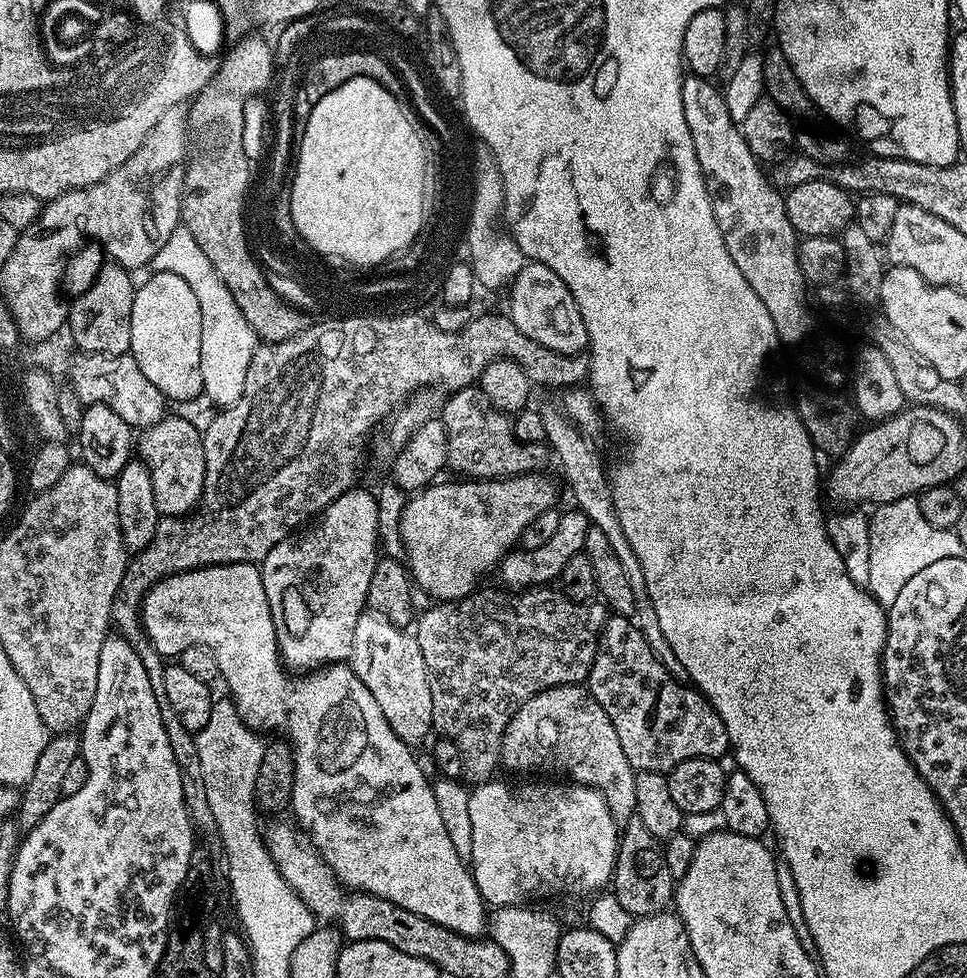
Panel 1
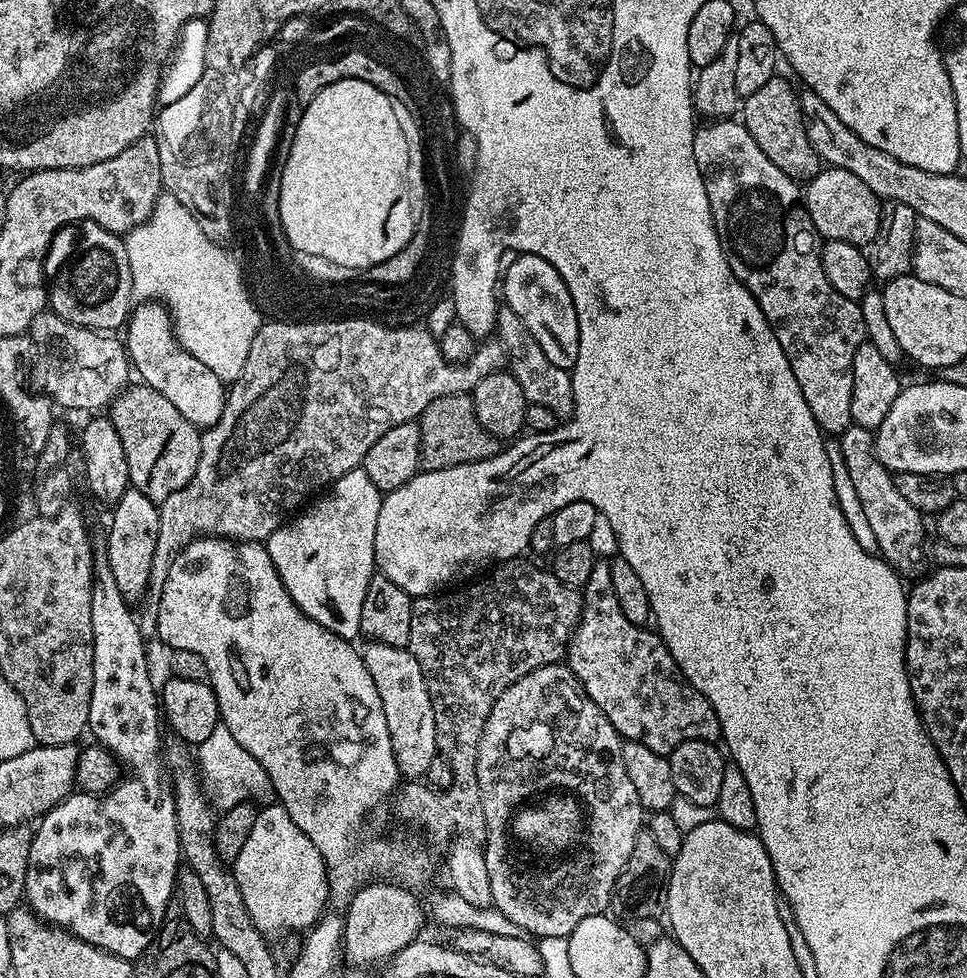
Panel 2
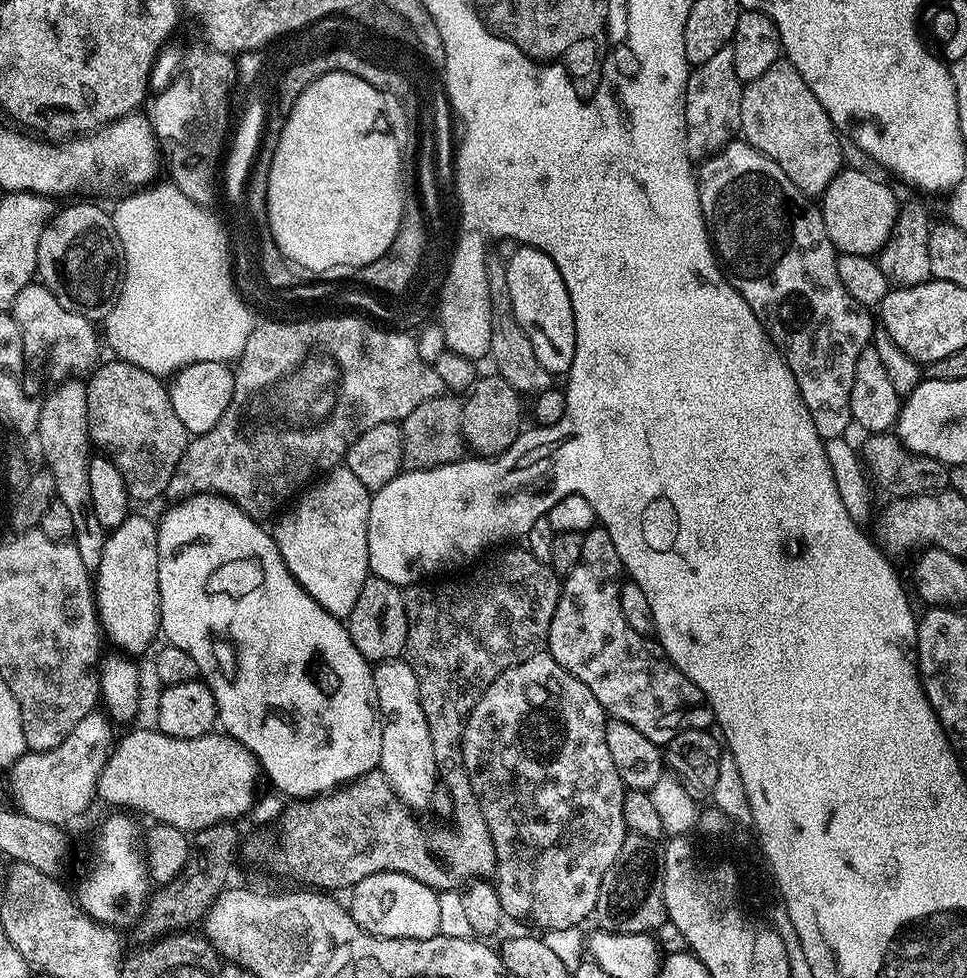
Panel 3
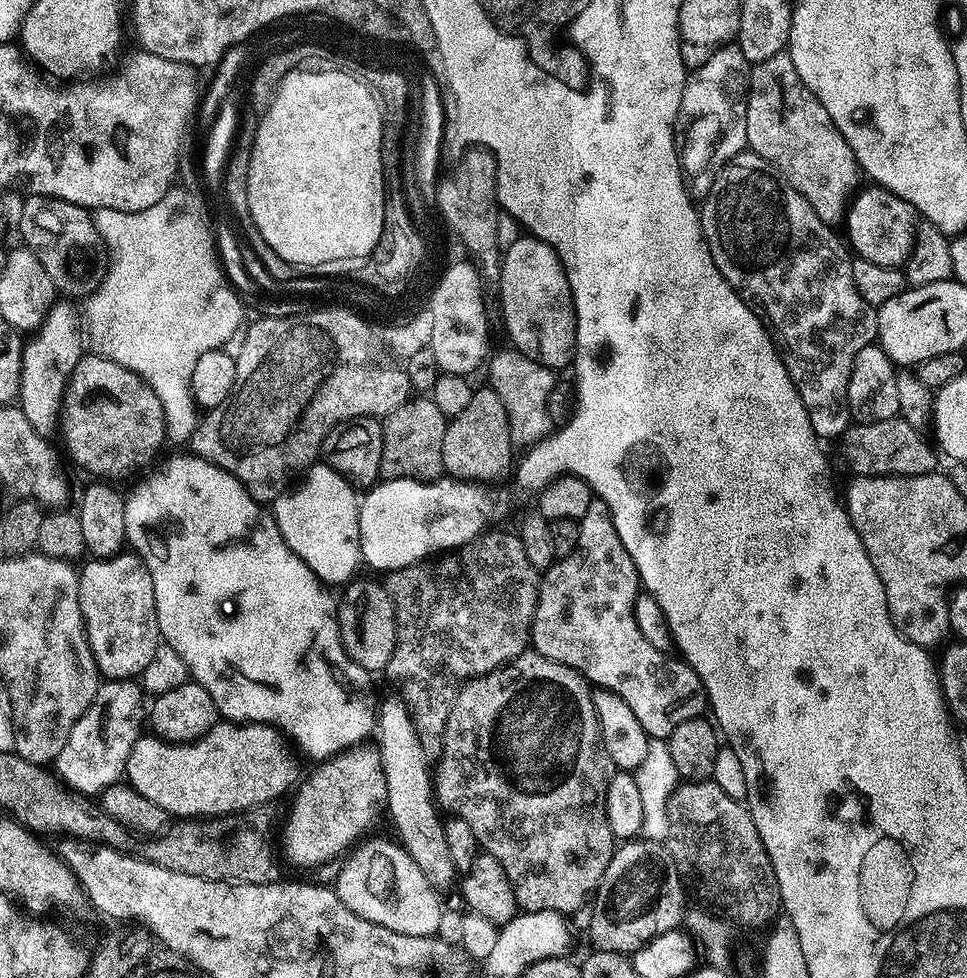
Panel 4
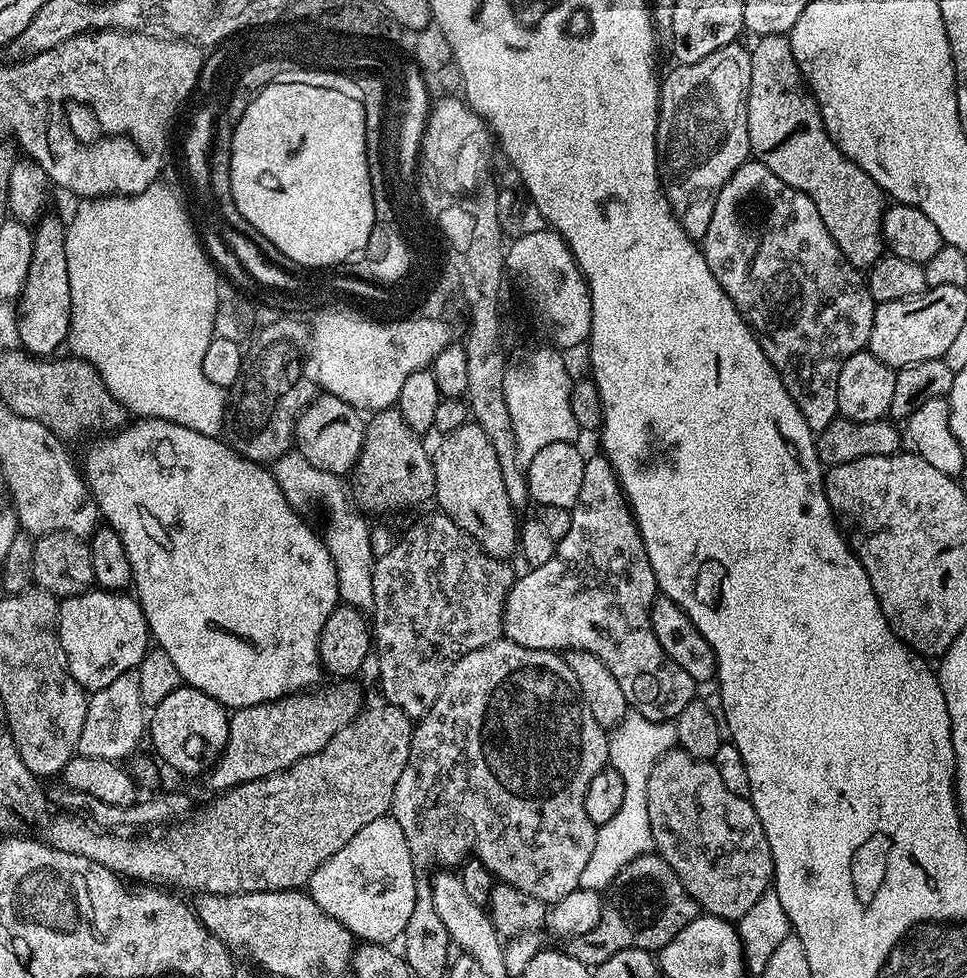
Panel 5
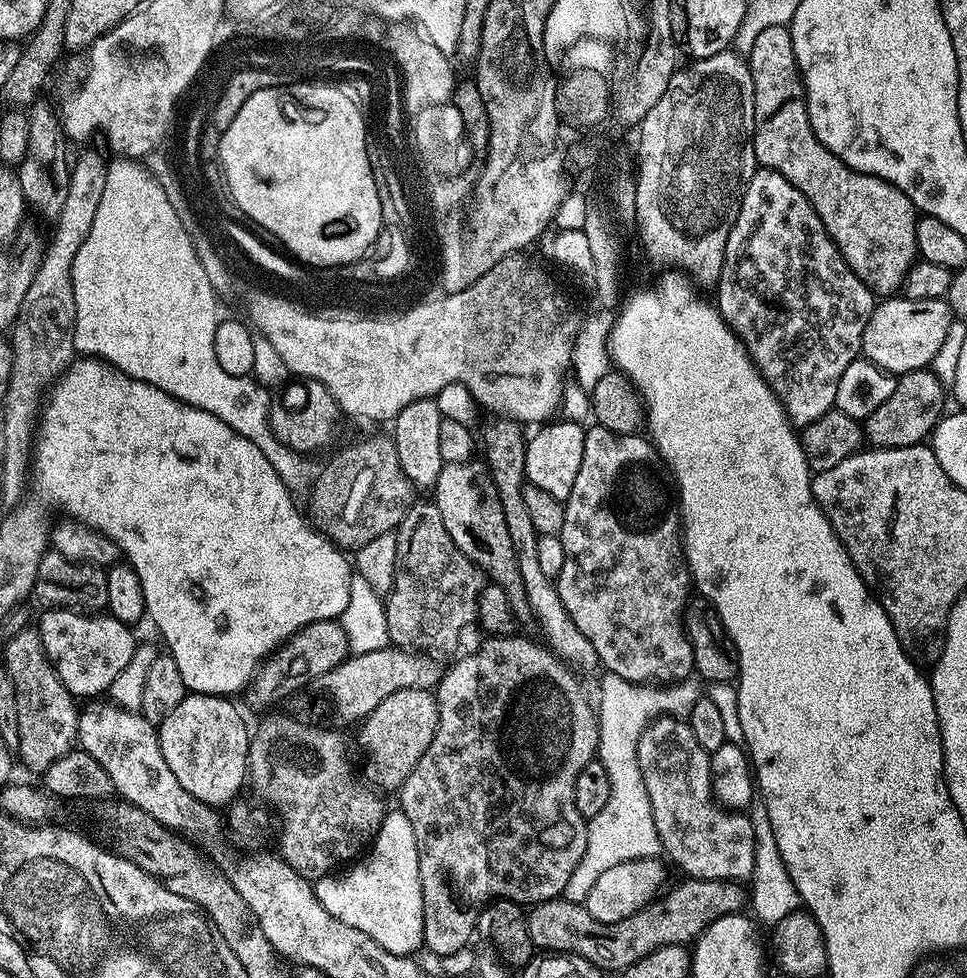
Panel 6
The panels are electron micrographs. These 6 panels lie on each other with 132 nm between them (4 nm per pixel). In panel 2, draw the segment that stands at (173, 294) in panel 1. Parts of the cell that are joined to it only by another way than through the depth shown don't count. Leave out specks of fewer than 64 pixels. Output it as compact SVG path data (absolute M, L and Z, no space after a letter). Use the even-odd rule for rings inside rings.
M140 302L135 305L126 321L126 351L131 367L141 381L164 395L182 418L186 418L198 430L209 428L224 409L226 384L220 381L219 371L194 358L176 341L172 317L160 302Z

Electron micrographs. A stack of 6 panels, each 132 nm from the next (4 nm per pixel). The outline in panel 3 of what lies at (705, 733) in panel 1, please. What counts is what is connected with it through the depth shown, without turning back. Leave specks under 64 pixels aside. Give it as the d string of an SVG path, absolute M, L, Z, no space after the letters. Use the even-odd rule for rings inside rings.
M593 526L583 533L583 538L582 558L578 566L574 566L574 570L563 577L554 618L550 618L546 641L548 655L589 688L611 719L630 722L630 726L646 734L650 742L667 746L682 730L711 729L714 724L712 707L705 702L698 686L694 686L694 682L690 682L690 678L686 678L686 674L674 666L671 656L664 653L663 643L657 642L652 636L638 634L638 630L634 630L626 618L622 618L620 586L625 575L624 563L618 558L618 550L614 547L614 538L610 538L608 528Z

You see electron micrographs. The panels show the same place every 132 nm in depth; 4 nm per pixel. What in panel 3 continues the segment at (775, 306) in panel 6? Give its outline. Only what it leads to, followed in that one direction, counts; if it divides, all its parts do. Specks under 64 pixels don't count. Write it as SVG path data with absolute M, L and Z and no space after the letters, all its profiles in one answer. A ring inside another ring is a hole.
M729 142L707 157L702 164L704 169L698 172L700 205L717 261L734 290L742 294L776 343L777 350L784 355L798 382L802 402L806 402L806 410L810 410L810 418L814 418L814 430L818 430L824 441L843 437L854 424L850 410L854 365L858 363L858 354L872 343L873 313L854 302L854 298L846 294L842 278L838 278L838 253L830 242L830 234L826 234L823 211L817 205L815 208L812 205L815 203L782 174L778 162L763 156L747 142L736 143Z

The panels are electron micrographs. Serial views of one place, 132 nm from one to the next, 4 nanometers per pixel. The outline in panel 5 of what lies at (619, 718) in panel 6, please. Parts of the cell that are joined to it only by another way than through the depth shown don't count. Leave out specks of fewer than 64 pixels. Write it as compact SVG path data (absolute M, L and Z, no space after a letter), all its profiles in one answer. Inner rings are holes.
M629 711L628 715L611 729L608 737L608 764L622 776L625 794L621 808L608 822L596 829L594 854L582 870L580 887L591 892L603 893L614 877L634 858L649 855L653 851L650 814L648 813L647 787L650 786L650 770L670 749L677 747L675 723L667 720L651 720L642 714Z

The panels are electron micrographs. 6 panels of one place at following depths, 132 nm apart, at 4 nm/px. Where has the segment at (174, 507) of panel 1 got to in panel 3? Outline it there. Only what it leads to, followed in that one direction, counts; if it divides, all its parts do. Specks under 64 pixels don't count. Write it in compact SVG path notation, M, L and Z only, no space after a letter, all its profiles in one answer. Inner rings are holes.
M119 358L109 361L109 364L101 363L87 377L88 385L82 388L82 394L86 398L88 439L91 447L97 453L107 456L118 474L122 474L128 495L133 501L156 500L167 493L170 478L176 473L178 462L188 448L190 434L186 426L182 426L178 414L174 414L174 402L170 402L168 388L161 377Z

